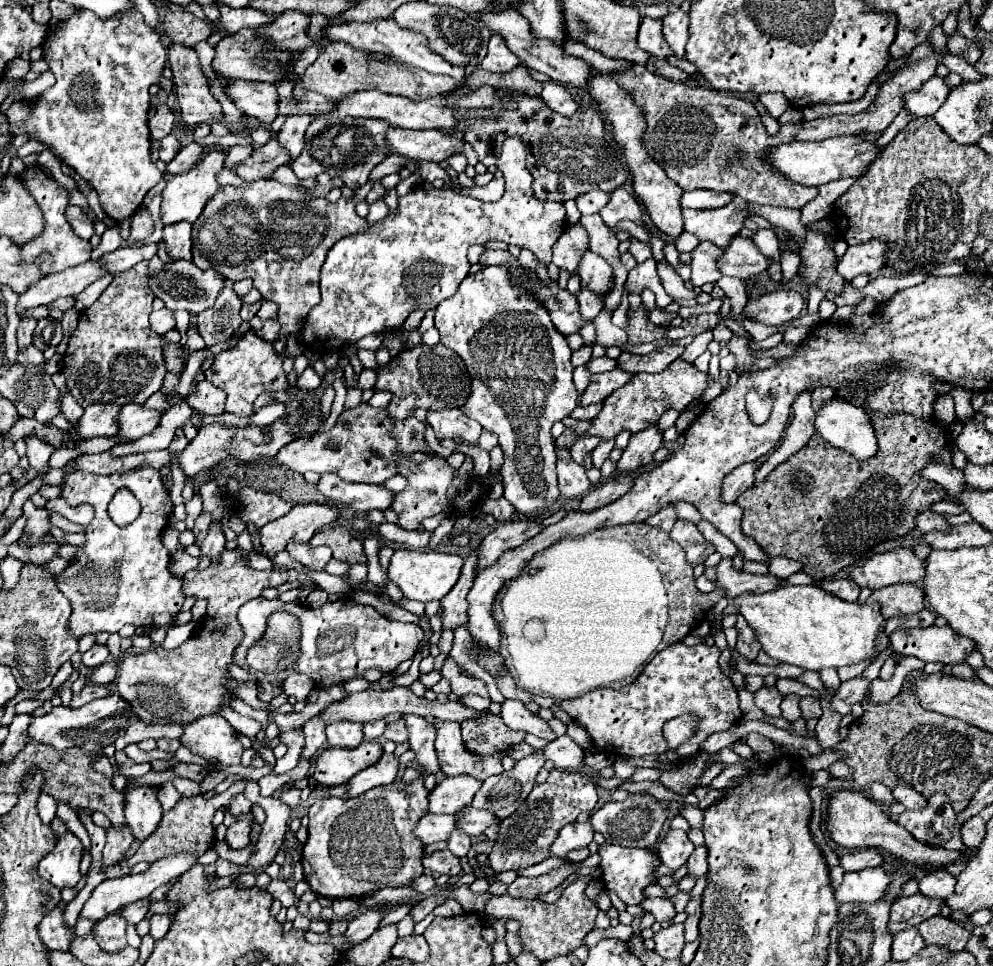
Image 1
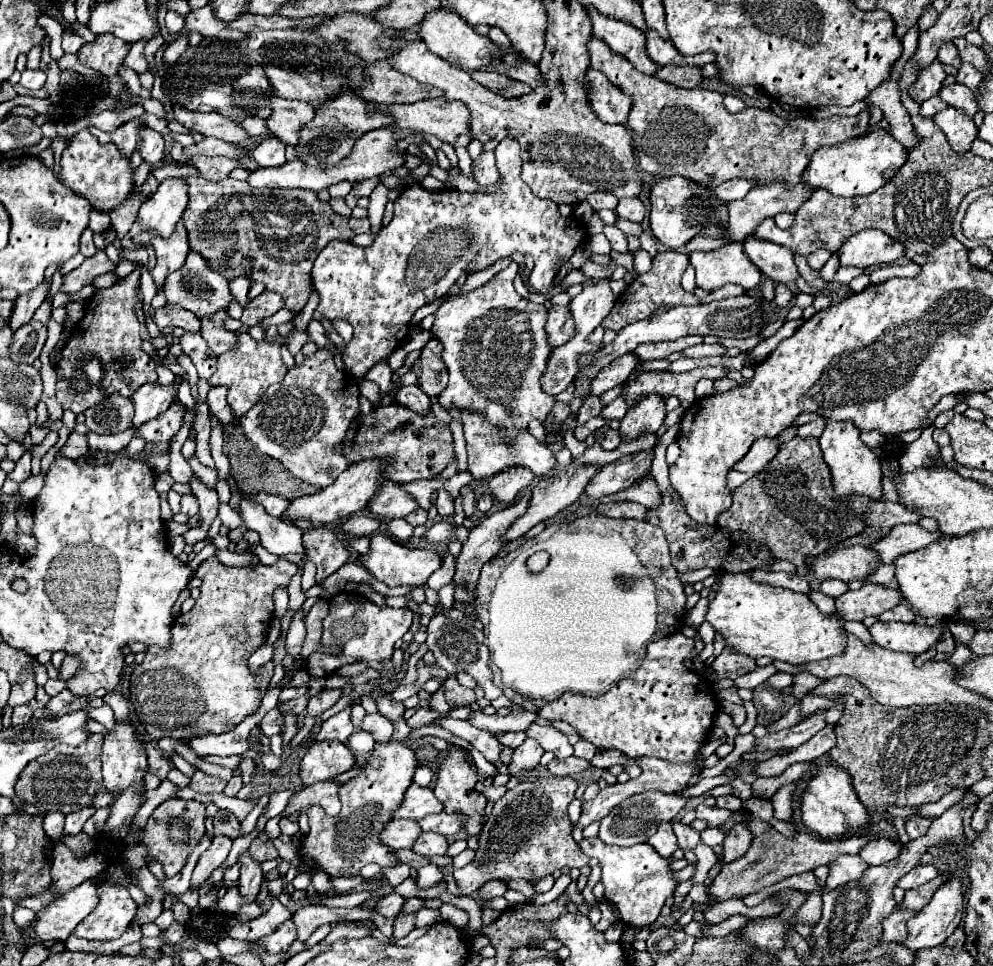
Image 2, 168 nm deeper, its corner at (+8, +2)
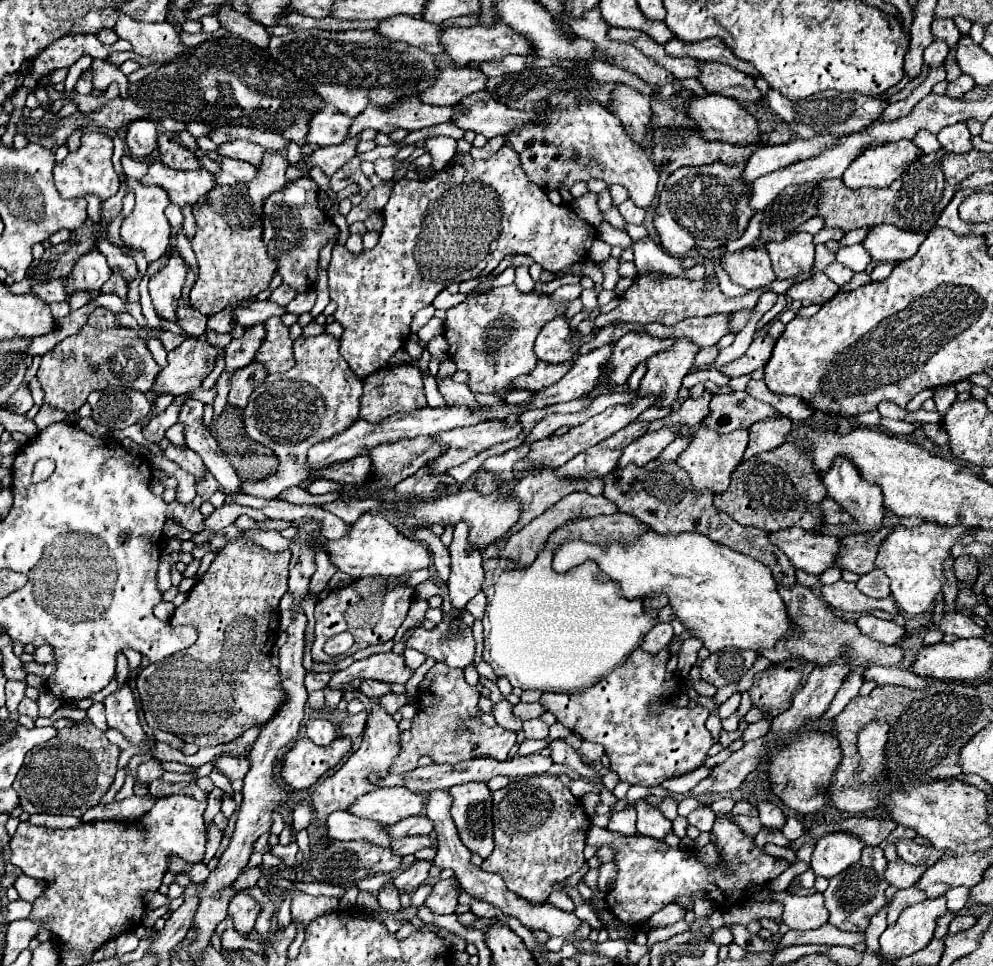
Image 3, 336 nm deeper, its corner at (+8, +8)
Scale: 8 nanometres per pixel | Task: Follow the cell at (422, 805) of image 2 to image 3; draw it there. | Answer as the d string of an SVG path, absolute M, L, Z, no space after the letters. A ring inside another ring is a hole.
M388 787L362 795L360 799L356 799L356 803L352 803L352 807L348 807L348 813L384 825L394 825L400 819L422 813L424 803L424 795L416 795L404 787Z

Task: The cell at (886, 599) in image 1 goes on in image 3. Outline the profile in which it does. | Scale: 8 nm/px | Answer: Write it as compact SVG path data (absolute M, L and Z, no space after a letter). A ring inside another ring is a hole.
M842 579L832 585L822 585L822 599L832 609L838 609L844 613L866 613L870 609L882 609L890 615L896 615L900 611L892 597L870 599L862 591L858 591L856 583L846 583Z

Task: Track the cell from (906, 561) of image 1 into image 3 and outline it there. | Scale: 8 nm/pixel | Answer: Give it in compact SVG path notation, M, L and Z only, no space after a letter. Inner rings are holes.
M790 527L784 531L774 531L768 535L770 541L784 551L792 561L794 569L820 575L828 567L834 567L838 555L838 539L814 531L804 531L800 527Z

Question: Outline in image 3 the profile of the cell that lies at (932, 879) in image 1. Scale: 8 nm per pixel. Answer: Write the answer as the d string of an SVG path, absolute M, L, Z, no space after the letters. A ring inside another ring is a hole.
M898 859L894 863L888 863L884 875L888 883L894 885L896 889L906 889L906 887L912 887L922 877L924 871L926 871L924 865L908 865L902 859Z

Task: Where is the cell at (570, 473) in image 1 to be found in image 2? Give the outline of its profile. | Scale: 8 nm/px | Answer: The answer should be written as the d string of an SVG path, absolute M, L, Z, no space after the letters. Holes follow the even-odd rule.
M464 413L464 439L466 439L466 451L468 451L468 471L476 479L486 479L492 477L512 465L526 465L530 467L538 477L552 473L552 469L558 465L554 453L538 443L530 433L522 433L514 439L514 445L508 445L508 439L504 437L502 431L498 431L494 425L486 423L480 415L476 413Z

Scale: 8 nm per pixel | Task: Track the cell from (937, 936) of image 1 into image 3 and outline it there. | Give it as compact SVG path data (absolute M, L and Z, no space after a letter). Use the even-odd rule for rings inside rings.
M958 915L952 923L950 923L950 931L948 933L960 933L960 931L968 931L970 927L976 925L976 917L974 915Z

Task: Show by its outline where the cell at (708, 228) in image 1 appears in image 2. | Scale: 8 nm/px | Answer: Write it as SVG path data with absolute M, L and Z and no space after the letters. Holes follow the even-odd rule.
M772 181L770 185L764 185L764 187L756 187L756 189L750 189L748 195L744 199L736 199L736 201L728 201L726 207L728 207L728 225L724 229L724 237L722 239L728 239L728 241L738 241L742 243L746 235L754 233L756 231L756 225L768 217L776 217L778 213L796 213L796 209L800 209L800 205L810 197L814 189L806 183L798 183L792 191L784 189L784 185L780 181Z

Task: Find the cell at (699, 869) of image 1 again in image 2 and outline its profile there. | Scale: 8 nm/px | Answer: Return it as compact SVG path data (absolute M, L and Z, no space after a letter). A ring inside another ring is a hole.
M676 821L674 823L674 833L676 833L676 837L678 837L678 847L680 849L696 849L696 845L698 845L698 841L700 841L700 835L698 835L698 831L694 831L694 829L690 829L690 825L682 825L680 821Z

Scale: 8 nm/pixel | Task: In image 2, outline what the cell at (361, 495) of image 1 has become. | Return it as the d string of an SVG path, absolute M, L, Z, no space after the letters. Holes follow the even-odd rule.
M384 481L380 485L380 491L376 491L376 497L372 497L366 509L378 515L380 519L394 519L394 517L406 517L416 507L418 507L416 499L410 493L402 491L398 483Z

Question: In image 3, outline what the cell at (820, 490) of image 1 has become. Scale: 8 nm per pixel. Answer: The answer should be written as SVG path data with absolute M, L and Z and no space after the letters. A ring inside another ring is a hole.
M784 443L774 451L742 461L732 471L728 491L714 495L714 507L728 513L740 525L752 525L764 529L766 533L792 525L816 531L822 527L822 511L818 507L824 497L824 483L814 473L808 453L804 453L798 443Z

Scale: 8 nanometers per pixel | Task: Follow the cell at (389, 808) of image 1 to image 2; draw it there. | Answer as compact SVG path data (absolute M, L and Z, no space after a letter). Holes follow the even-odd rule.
M376 743L364 771L342 787L342 811L336 817L326 815L318 805L312 805L308 809L310 831L304 835L298 849L302 863L310 871L324 871L328 877L356 877L368 863L378 863L382 869L400 865L394 851L384 847L384 843L380 841L380 829L384 829L384 825L392 819L392 813L396 813L396 809L400 807L400 801L404 801L404 793L408 785L412 785L416 767L416 753L404 743Z

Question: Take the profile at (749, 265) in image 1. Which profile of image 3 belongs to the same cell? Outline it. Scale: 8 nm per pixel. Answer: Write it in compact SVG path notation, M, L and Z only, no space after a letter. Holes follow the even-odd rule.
M794 233L792 239L782 243L768 243L766 251L772 259L778 279L794 277L812 269L814 265L814 243L810 233Z

